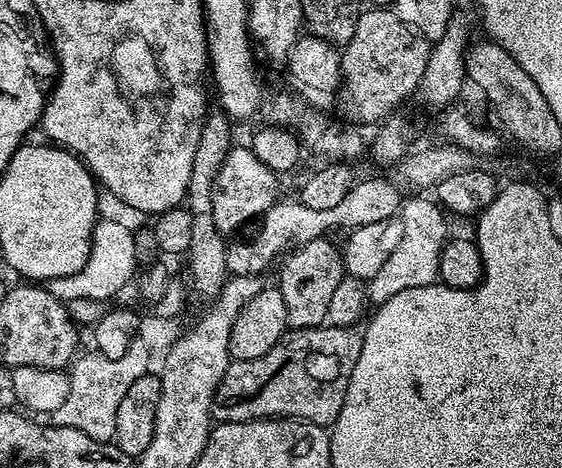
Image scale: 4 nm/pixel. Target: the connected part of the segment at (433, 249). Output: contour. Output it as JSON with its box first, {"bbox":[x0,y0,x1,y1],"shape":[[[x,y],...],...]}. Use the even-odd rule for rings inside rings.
{"bbox":[367,196,449,306],"shape":[[[415,196],[419,197],[406,198],[397,214],[399,222],[403,224],[401,243],[397,243],[385,263],[381,263],[381,271],[377,271],[375,278],[367,282],[367,299],[372,306],[383,305],[393,299],[393,295],[401,295],[401,291],[406,289],[434,285],[439,281],[439,256],[449,240],[446,221],[448,218],[430,196]]]}

